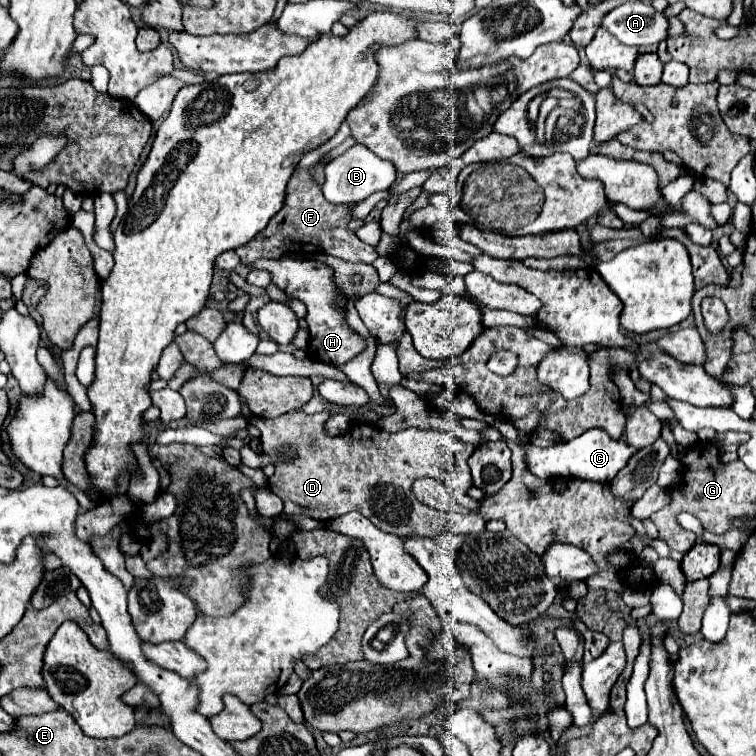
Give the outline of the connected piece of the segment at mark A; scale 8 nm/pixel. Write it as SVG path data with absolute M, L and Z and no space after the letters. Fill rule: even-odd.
M623 3L601 19L601 29L611 31L621 43L633 47L657 45L667 37L667 19L647 3Z

